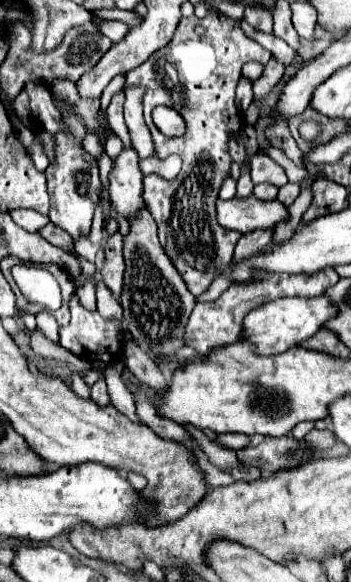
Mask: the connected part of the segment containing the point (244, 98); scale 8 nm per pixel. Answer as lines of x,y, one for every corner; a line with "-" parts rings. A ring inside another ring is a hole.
242,77
238,83
238,89
236,89
236,107
240,111
246,111
250,103
252,103
252,81

